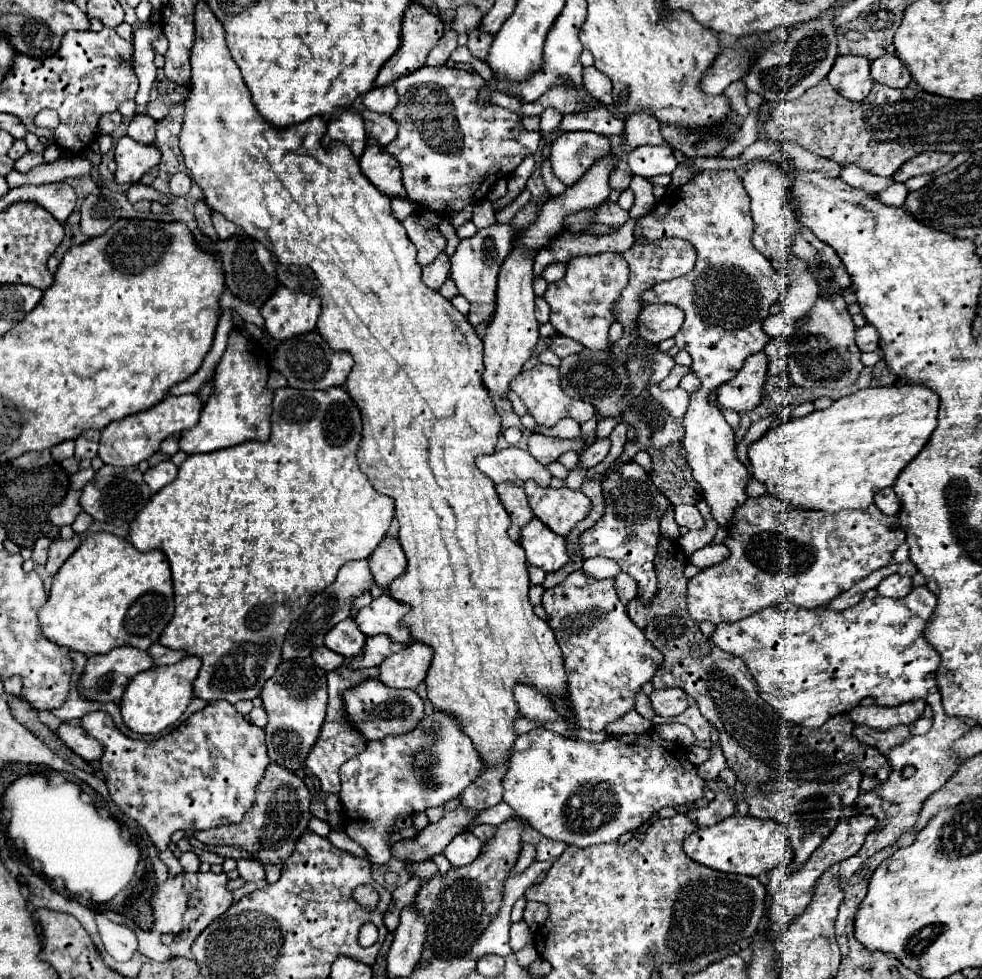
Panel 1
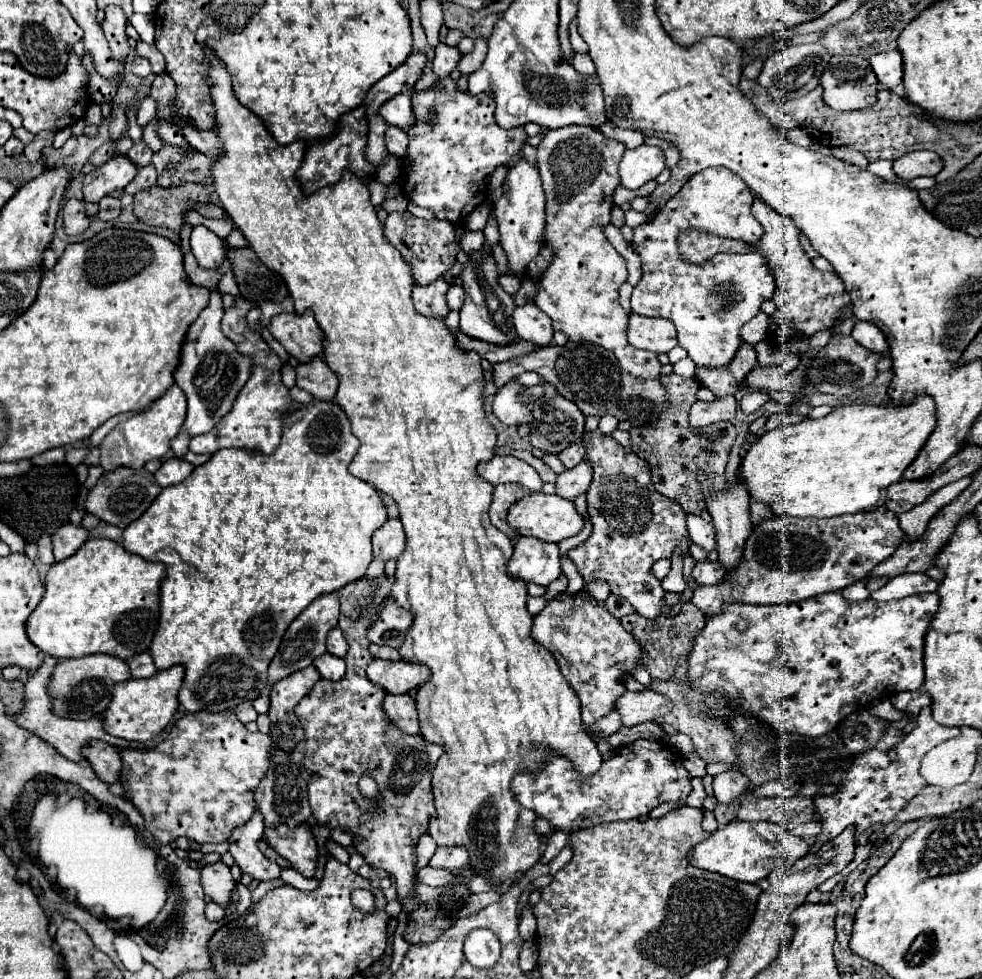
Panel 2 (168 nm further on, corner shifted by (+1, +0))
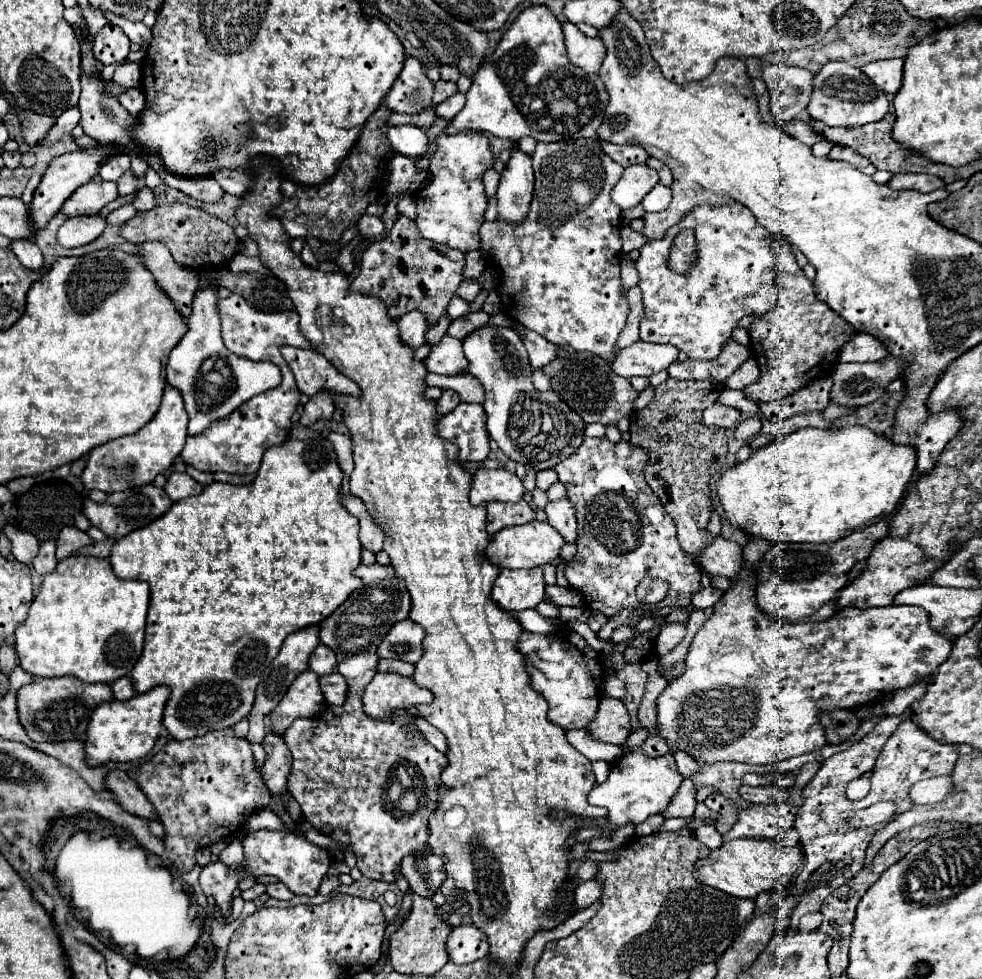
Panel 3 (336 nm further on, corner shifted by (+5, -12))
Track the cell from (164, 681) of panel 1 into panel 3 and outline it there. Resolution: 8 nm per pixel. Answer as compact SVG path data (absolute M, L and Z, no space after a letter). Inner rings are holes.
M156 686L144 694L136 694L130 700L112 700L100 704L90 718L88 740L86 740L86 760L88 764L104 762L130 762L144 758L156 744L162 730L162 716L166 702L170 698L170 688Z

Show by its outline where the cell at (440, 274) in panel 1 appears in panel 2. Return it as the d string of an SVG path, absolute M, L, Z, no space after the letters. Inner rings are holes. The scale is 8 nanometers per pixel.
M438 278L436 282L428 286L414 286L412 288L412 302L418 314L432 316L432 318L446 318L448 306L446 306L446 288L448 284L444 278Z

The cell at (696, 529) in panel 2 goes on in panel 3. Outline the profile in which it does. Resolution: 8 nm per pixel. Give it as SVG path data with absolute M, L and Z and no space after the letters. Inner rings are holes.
M716 536L708 546L704 546L698 554L696 554L696 562L700 564L700 568L704 572L708 572L710 576L726 576L732 578L734 574L738 574L738 568L742 566L742 548L740 544L726 540L722 536Z

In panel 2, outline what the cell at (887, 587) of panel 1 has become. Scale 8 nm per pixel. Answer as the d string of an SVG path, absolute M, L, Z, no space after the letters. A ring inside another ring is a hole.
M902 574L898 578L892 578L886 586L872 592L874 600L898 600L920 592L936 592L938 582L930 580L926 574Z

